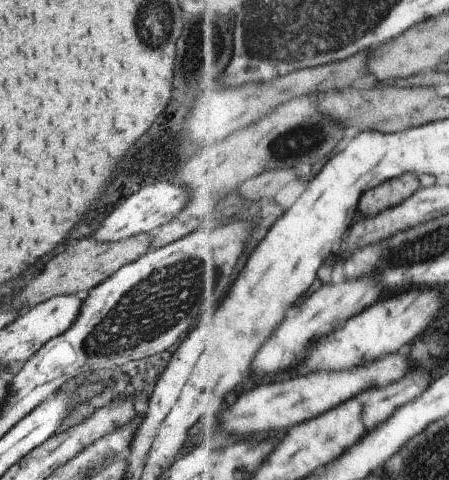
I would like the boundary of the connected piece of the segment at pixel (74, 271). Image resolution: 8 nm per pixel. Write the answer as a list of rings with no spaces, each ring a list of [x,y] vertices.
[[[140,233],[125,240],[110,242],[110,244],[98,244],[96,240],[80,240],[78,244],[70,244],[60,254],[56,254],[48,260],[44,270],[40,274],[36,274],[36,278],[30,280],[28,288],[24,286],[24,290],[18,296],[16,306],[26,311],[60,295],[85,295],[89,289],[104,282],[122,266],[128,265],[146,254],[151,250],[150,246],[149,233]]]

